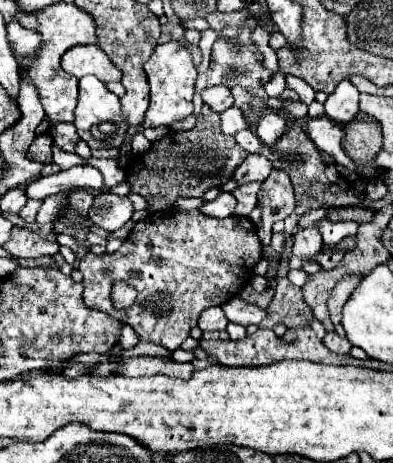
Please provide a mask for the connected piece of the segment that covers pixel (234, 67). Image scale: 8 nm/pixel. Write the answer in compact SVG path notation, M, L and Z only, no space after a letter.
M219 39L219 41L213 43L211 65L209 65L209 69L205 73L209 73L211 85L225 85L229 89L233 89L235 85L263 87L271 79L271 71L259 61L259 57L251 49L239 49L239 47L231 45L231 43L227 43L225 39Z

